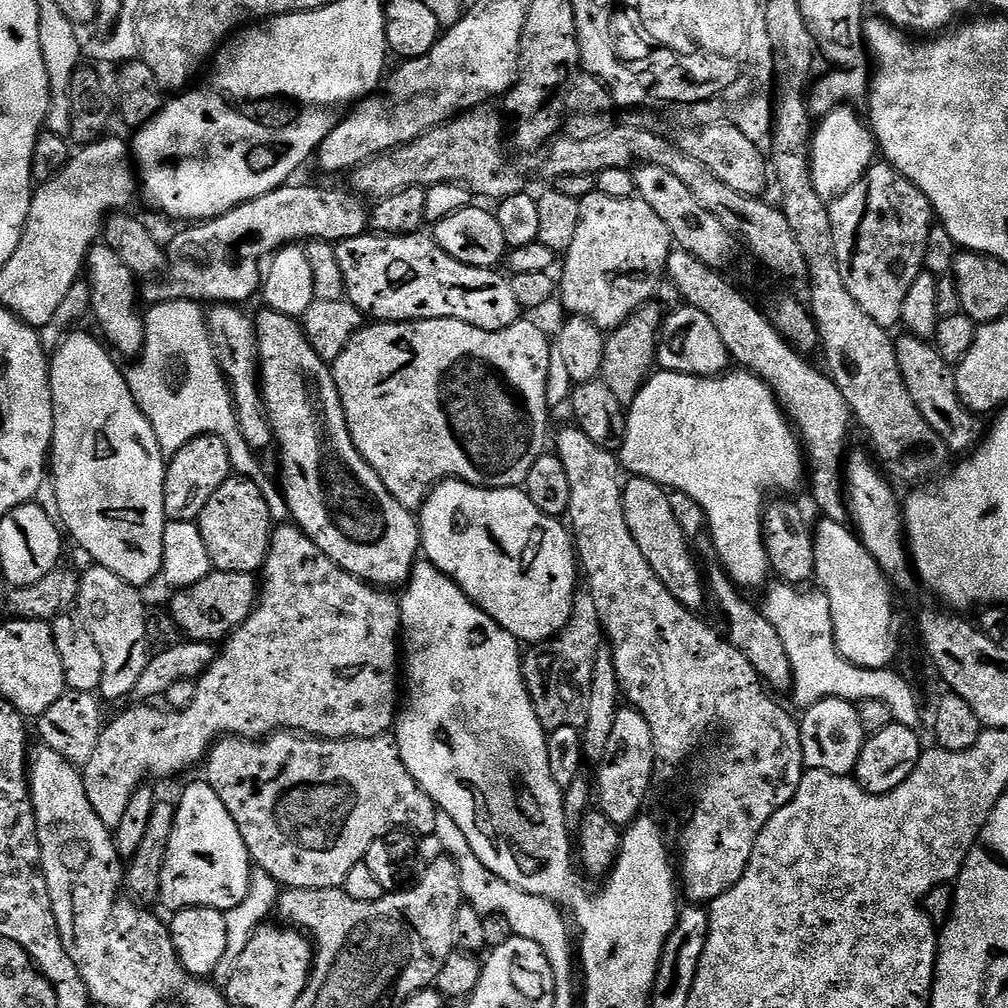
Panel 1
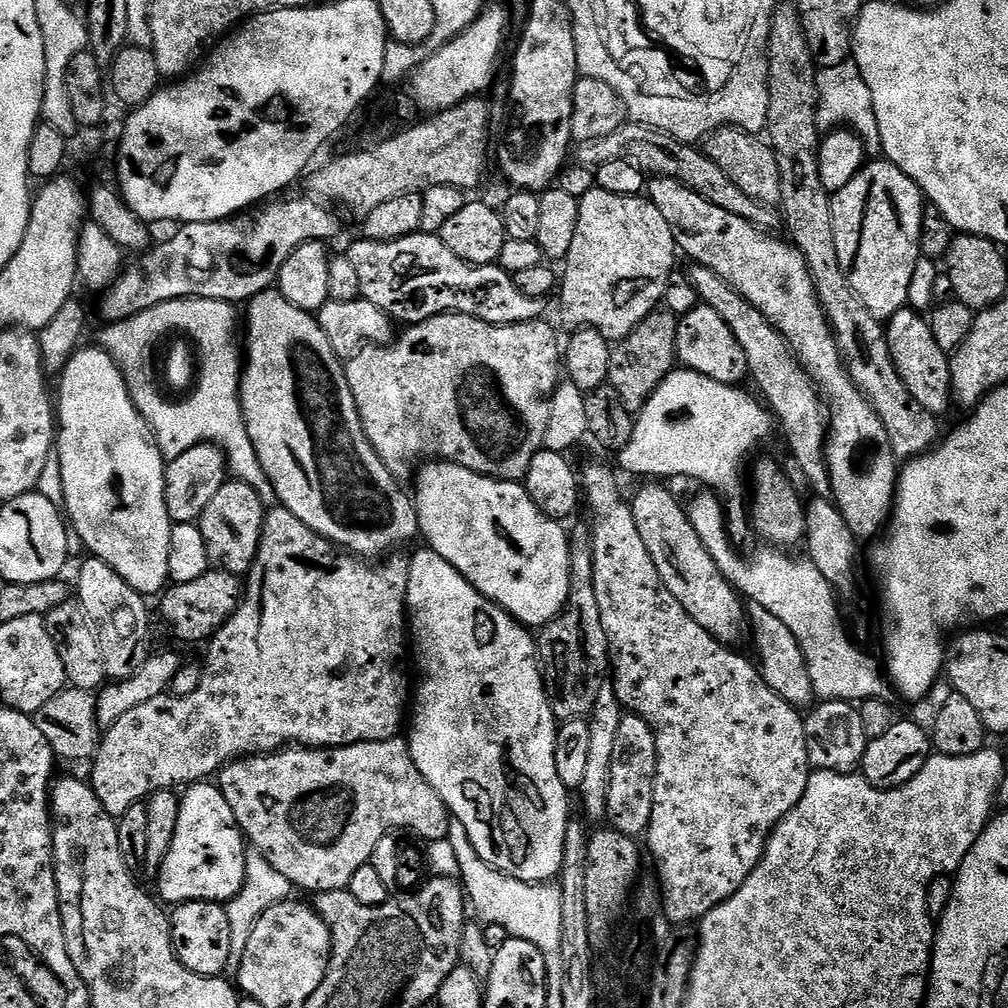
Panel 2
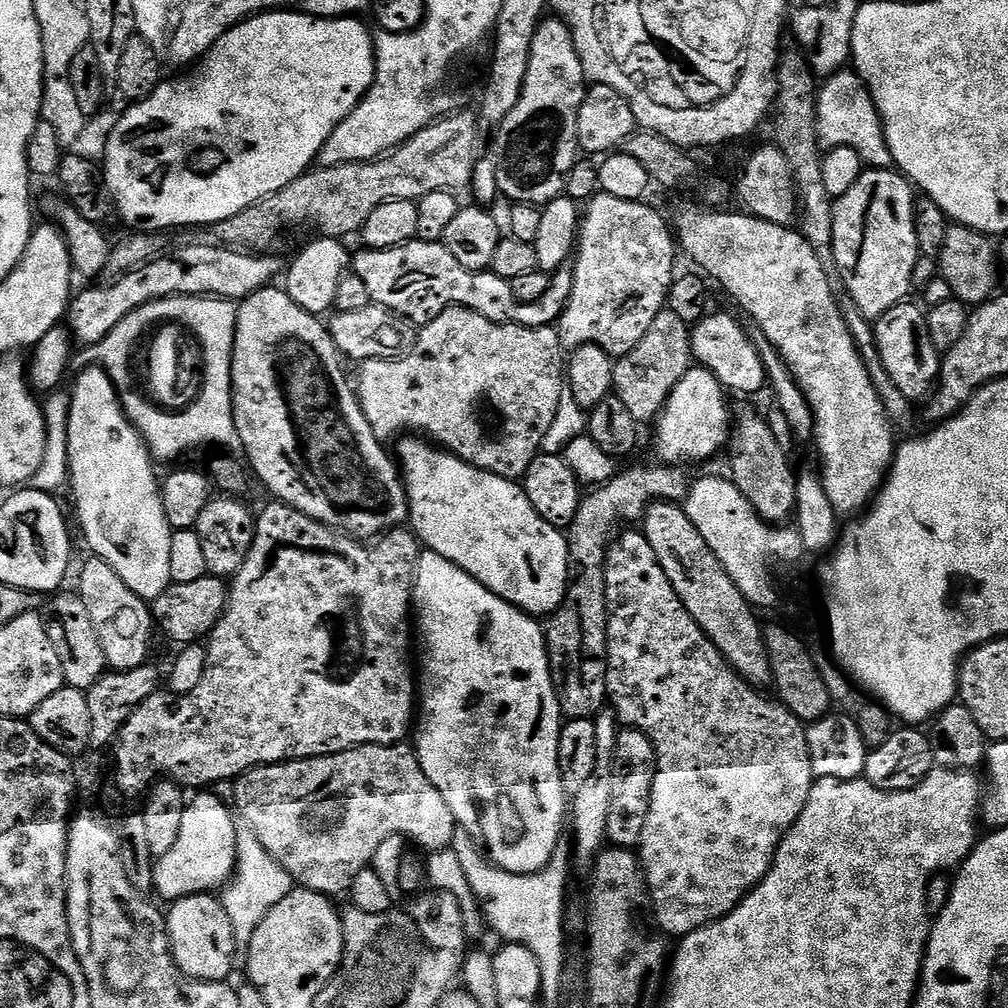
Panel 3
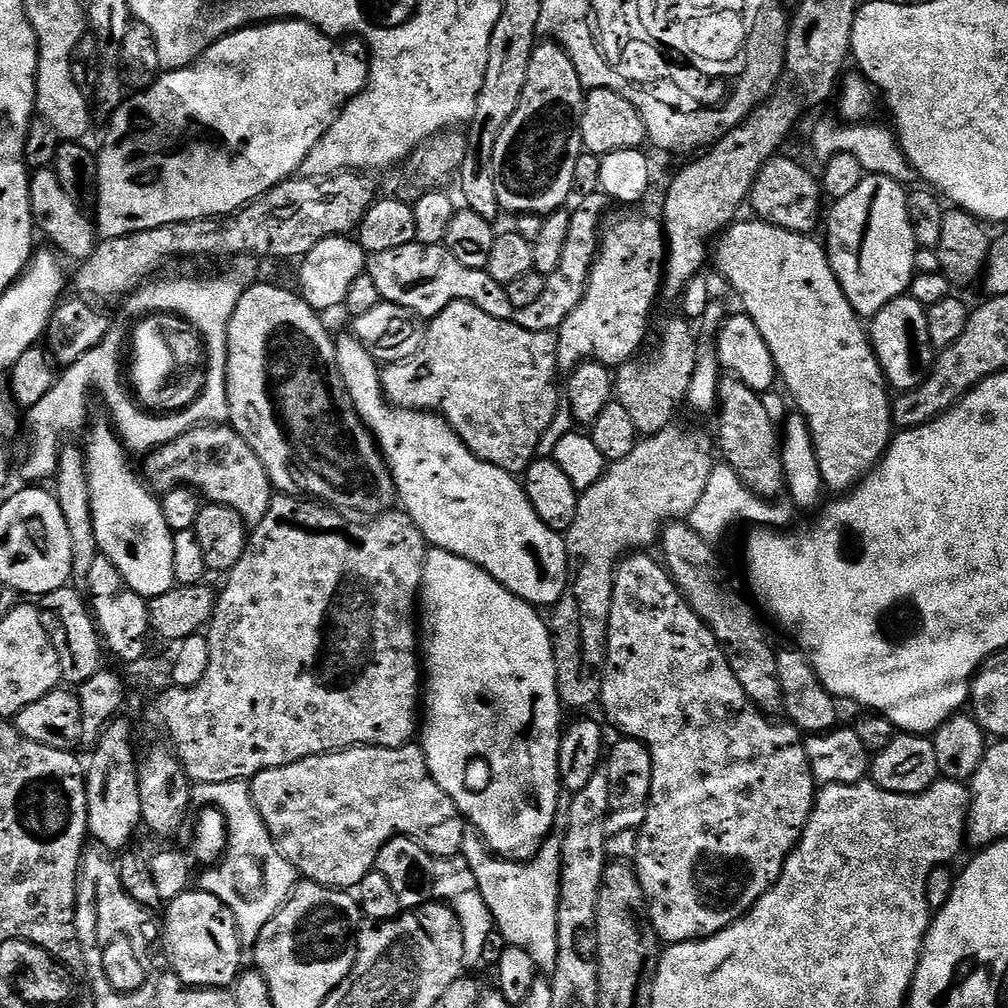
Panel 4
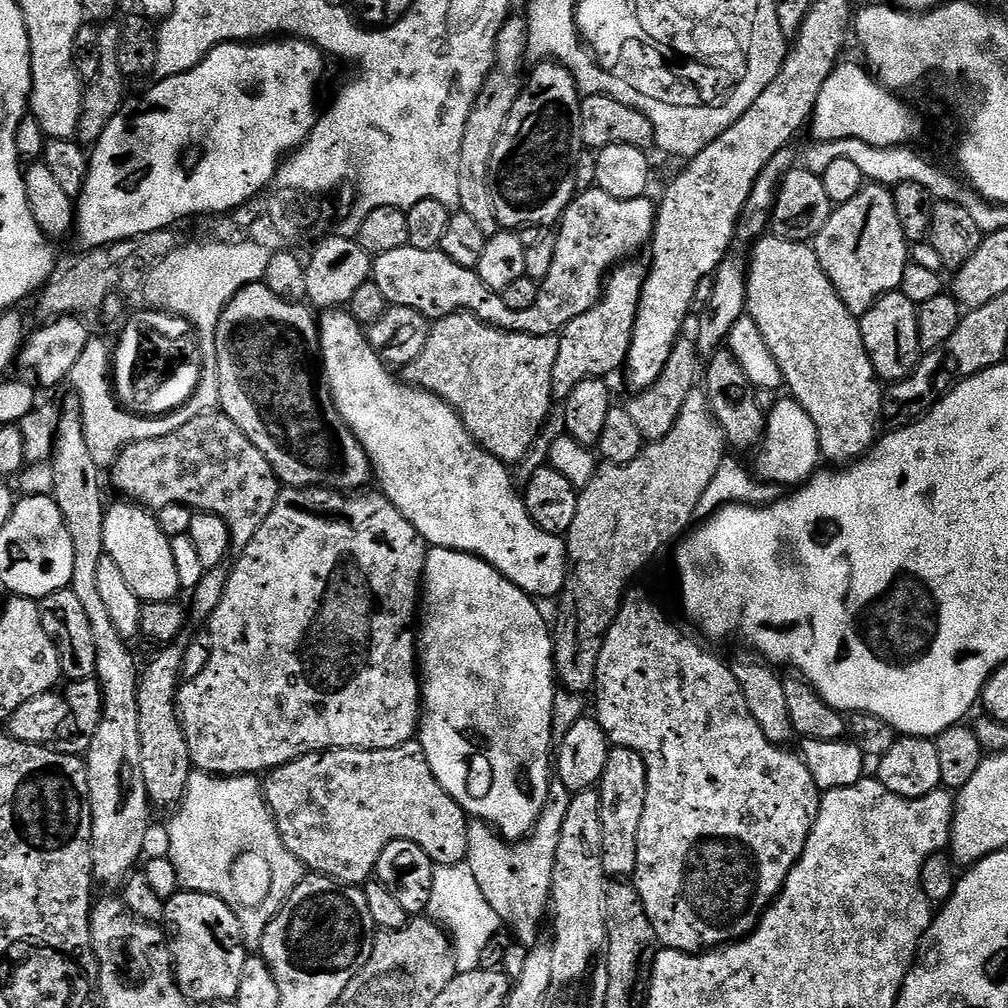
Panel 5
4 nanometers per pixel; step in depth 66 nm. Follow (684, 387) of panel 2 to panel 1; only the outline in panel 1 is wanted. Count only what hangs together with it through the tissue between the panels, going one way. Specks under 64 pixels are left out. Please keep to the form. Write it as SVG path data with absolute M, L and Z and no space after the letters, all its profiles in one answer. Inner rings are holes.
M660 370L645 380L643 388L634 398L630 408L631 411L626 416L624 439L618 449L621 465L627 471L629 468L629 473L632 476L645 476L647 480L652 480L665 490L671 490L673 493L685 492L704 511L704 516L708 519L708 528L712 531L710 539L716 548L725 572L728 574L728 579L744 590L758 587L767 576L770 576L768 555L764 549L764 510L766 501L769 499L768 492L792 494L792 491L799 486L800 480L802 484L806 476L806 461L802 455L800 441L788 417L785 416L784 409L776 398L776 393L769 388L768 381L757 376L755 372L747 370L732 370L719 376L687 376L686 374Z

